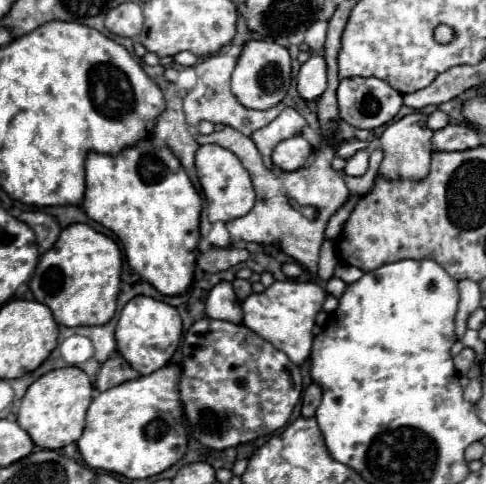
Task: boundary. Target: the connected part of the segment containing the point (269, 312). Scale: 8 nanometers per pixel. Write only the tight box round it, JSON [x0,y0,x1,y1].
[243,281,327,365]

